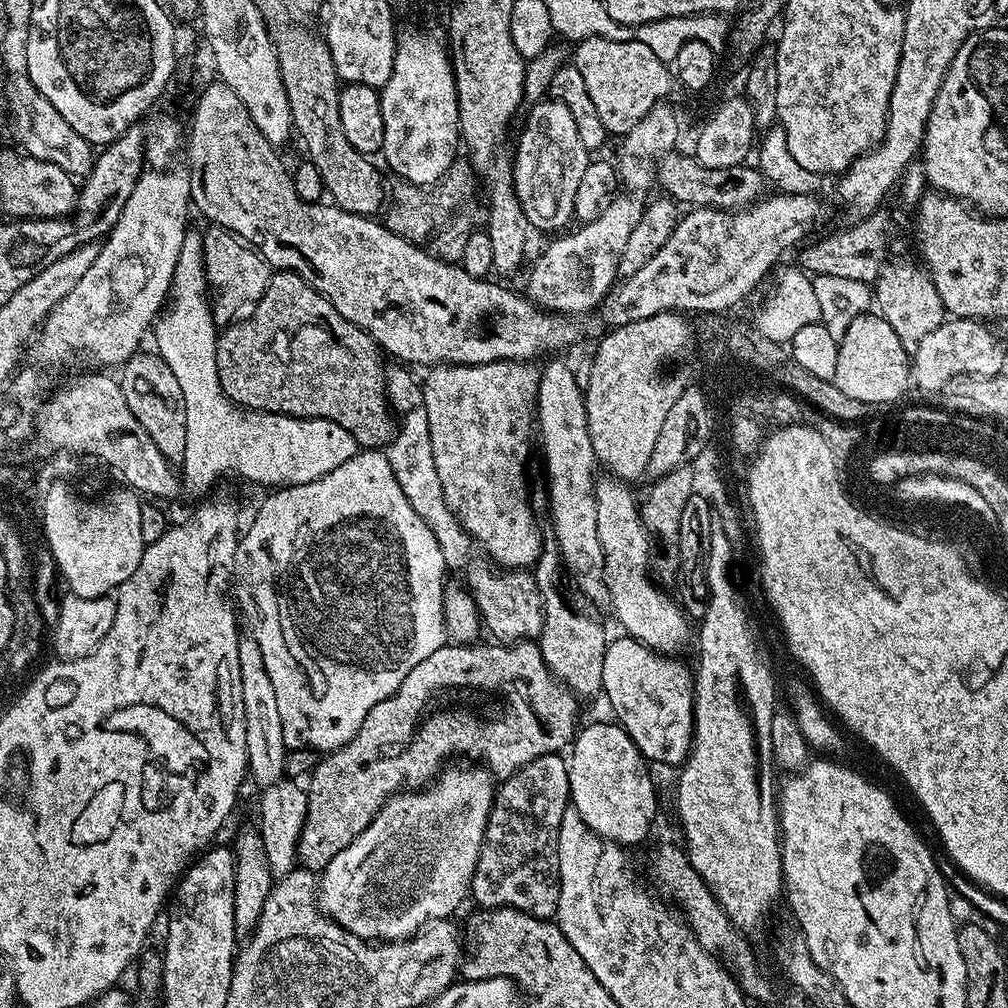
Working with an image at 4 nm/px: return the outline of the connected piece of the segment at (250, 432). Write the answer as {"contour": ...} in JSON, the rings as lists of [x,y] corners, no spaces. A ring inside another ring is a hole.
{"contour":[[[182,392],[186,402],[186,454],[182,465],[183,495],[205,495],[204,487],[219,472],[231,469],[256,484],[272,484],[268,486],[287,486],[305,484],[320,478],[334,470],[334,466],[342,466],[351,456],[356,455],[358,445],[356,439],[338,422],[330,422],[322,418],[304,420],[300,416],[283,416],[280,412],[261,412],[245,410],[234,406],[227,396],[216,396],[216,392]]]}

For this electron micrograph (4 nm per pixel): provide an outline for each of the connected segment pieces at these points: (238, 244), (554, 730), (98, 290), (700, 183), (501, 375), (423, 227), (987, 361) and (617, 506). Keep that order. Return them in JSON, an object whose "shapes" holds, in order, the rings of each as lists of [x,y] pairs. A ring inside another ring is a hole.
{"shapes":[[[[215,226],[209,229],[203,233],[204,268],[207,287],[210,289],[213,322],[217,326],[227,326],[259,302],[274,269],[251,244],[245,244],[234,233]]],[[[520,638],[515,642],[517,644],[512,644],[509,648],[503,648],[500,644],[476,642],[469,646],[452,642],[443,648],[434,650],[434,654],[430,654],[430,658],[418,662],[418,666],[414,666],[414,670],[410,670],[410,674],[406,674],[406,678],[402,678],[402,686],[398,686],[398,690],[394,694],[390,694],[390,698],[378,702],[378,706],[374,706],[374,710],[370,710],[370,714],[366,714],[366,722],[362,722],[358,734],[354,738],[350,738],[350,742],[346,742],[341,748],[335,748],[333,752],[327,753],[321,759],[324,761],[313,770],[312,781],[306,784],[308,809],[300,831],[300,847],[298,849],[298,860],[303,867],[309,870],[325,868],[330,862],[330,858],[334,858],[334,854],[338,854],[338,850],[346,850],[346,846],[350,846],[350,842],[354,842],[354,838],[358,838],[358,834],[362,834],[362,830],[366,830],[366,826],[370,824],[378,814],[378,810],[390,797],[404,789],[419,790],[431,784],[448,762],[444,760],[450,759],[455,752],[460,756],[473,756],[476,759],[473,761],[483,762],[493,777],[507,778],[514,775],[522,766],[534,762],[534,758],[542,758],[551,752],[563,753],[571,745],[578,731],[578,723],[576,724],[578,698],[553,676],[542,658],[539,643],[528,638]]],[[[144,170],[137,180],[137,185],[134,186],[133,193],[124,204],[124,209],[121,216],[118,218],[112,231],[108,233],[106,239],[99,245],[99,252],[94,262],[90,266],[90,270],[86,270],[86,274],[82,274],[82,278],[78,278],[78,283],[74,285],[74,290],[70,290],[70,294],[66,294],[66,298],[62,298],[60,302],[45,318],[43,324],[40,325],[38,331],[35,333],[34,339],[31,341],[30,349],[32,348],[32,356],[36,360],[41,360],[44,364],[60,364],[63,360],[68,360],[71,356],[85,356],[88,360],[93,360],[93,365],[106,366],[102,364],[116,364],[115,366],[122,366],[135,354],[141,351],[144,340],[144,335],[148,336],[150,329],[153,327],[154,321],[160,315],[162,309],[165,307],[166,299],[169,297],[169,291],[172,288],[172,279],[174,278],[174,268],[178,263],[179,251],[182,249],[182,242],[184,232],[190,227],[188,221],[188,208],[190,212],[190,205],[192,204],[192,187],[188,181],[187,171],[180,170],[180,172],[164,172],[168,170]]],[[[680,150],[667,153],[667,160],[668,164],[659,165],[658,180],[661,185],[664,183],[663,191],[681,205],[739,210],[757,203],[765,195],[766,181],[759,167],[748,168],[749,166],[739,164],[726,170],[712,170],[699,164],[695,155],[683,156]]],[[[523,359],[494,360],[485,364],[438,364],[427,369],[428,377],[423,377],[422,387],[426,402],[426,418],[430,422],[430,446],[434,446],[434,466],[438,470],[438,479],[442,482],[442,494],[448,508],[455,514],[461,526],[472,535],[472,539],[484,549],[493,565],[504,570],[528,570],[535,565],[544,547],[545,537],[540,536],[540,524],[536,521],[536,512],[528,501],[528,455],[532,452],[533,428],[536,424],[536,399],[540,368]]],[[[460,158],[449,168],[444,178],[436,184],[421,186],[397,183],[398,186],[393,192],[391,189],[390,199],[387,201],[386,211],[382,216],[384,227],[395,230],[402,238],[413,242],[427,241],[443,228],[464,204],[468,196],[466,194],[472,188],[471,182],[468,181],[469,168],[469,161]]],[[[948,318],[944,323],[938,326],[938,330],[930,330],[930,334],[926,334],[926,338],[922,338],[922,342],[918,342],[918,346],[910,356],[910,376],[916,384],[924,392],[939,393],[940,389],[946,386],[946,382],[950,382],[955,376],[999,376],[1004,364],[1004,352],[1001,341],[998,339],[997,333],[991,332],[987,323],[978,320],[966,320],[963,318]]],[[[597,479],[596,501],[598,538],[602,542],[604,581],[608,587],[610,609],[616,614],[617,622],[624,627],[623,631],[633,640],[648,648],[655,648],[657,652],[675,653],[675,648],[682,647],[688,640],[689,617],[650,575],[650,537],[640,516],[638,496],[636,500],[625,481],[607,479]]]]}

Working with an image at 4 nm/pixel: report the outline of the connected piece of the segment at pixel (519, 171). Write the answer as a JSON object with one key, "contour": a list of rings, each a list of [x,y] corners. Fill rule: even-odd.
{"contour":[[[546,98],[529,108],[518,146],[514,148],[515,192],[531,229],[556,232],[573,217],[574,197],[590,163],[590,153],[579,137],[570,110],[562,103]]]}

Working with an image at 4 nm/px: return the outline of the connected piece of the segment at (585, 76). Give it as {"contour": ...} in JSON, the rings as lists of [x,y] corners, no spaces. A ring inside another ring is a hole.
{"contour":[[[587,36],[575,45],[574,63],[578,74],[582,74],[582,82],[586,85],[586,94],[598,109],[598,118],[602,118],[602,126],[616,138],[623,137],[630,131],[654,105],[661,103],[664,96],[674,88],[674,76],[669,65],[635,38],[616,40],[612,36]]]}

